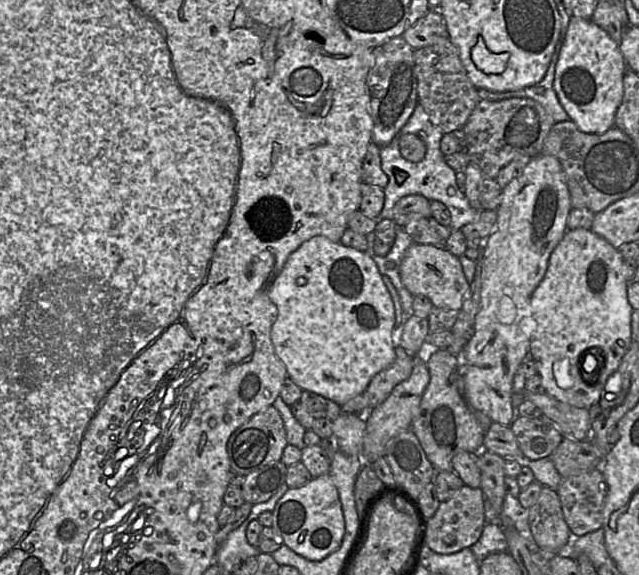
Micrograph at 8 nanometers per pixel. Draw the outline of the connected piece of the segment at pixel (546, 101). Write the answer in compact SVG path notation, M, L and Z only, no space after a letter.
M559 35L549 67L545 76L539 83L520 90L507 92L493 92L486 89L477 89L479 98L494 101L508 98L530 98L541 104L546 113L553 119L555 123L570 120L553 89L555 67L557 63L556 61L559 57L558 54L561 43L562 38L561 35Z

